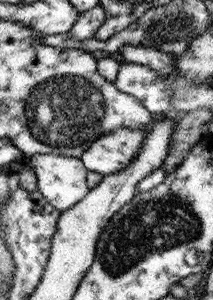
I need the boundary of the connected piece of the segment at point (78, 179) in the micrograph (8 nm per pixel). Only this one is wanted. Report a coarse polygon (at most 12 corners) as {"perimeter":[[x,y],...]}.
{"perimeter":[[37,154],[38,190],[61,212],[90,190],[80,158]]}

